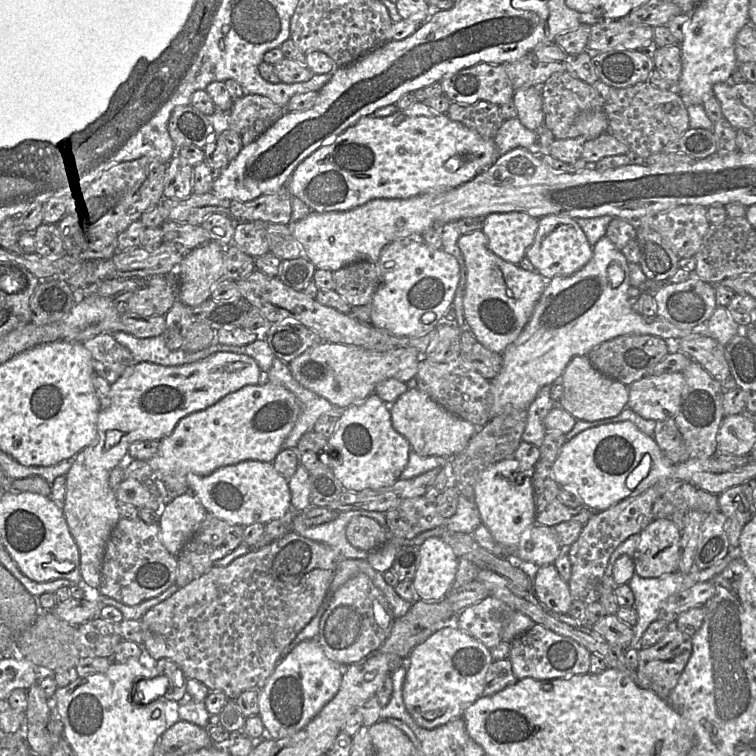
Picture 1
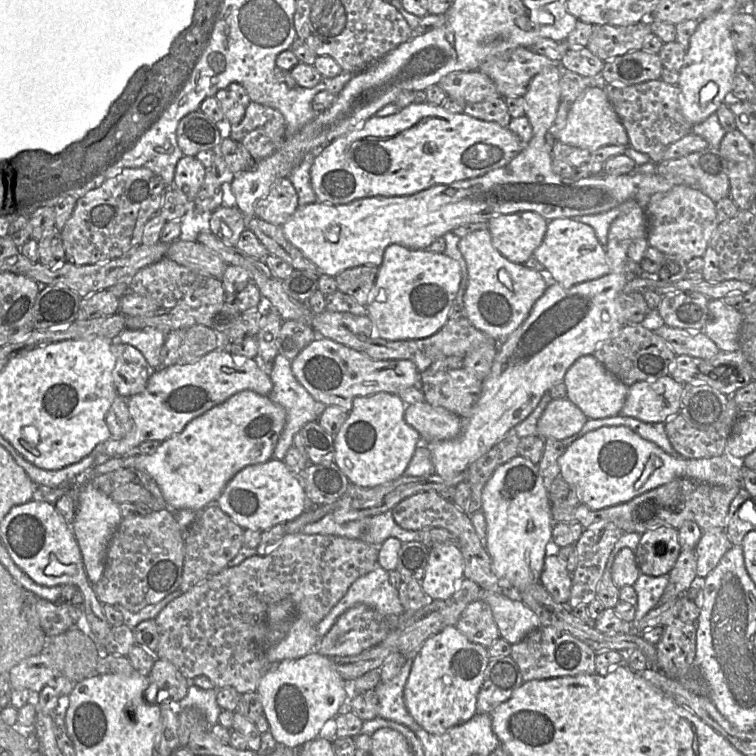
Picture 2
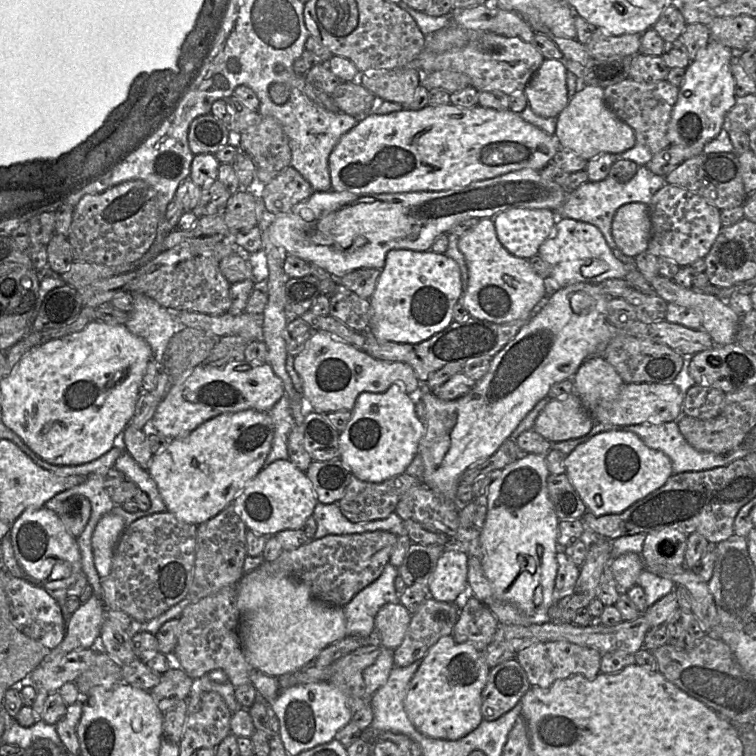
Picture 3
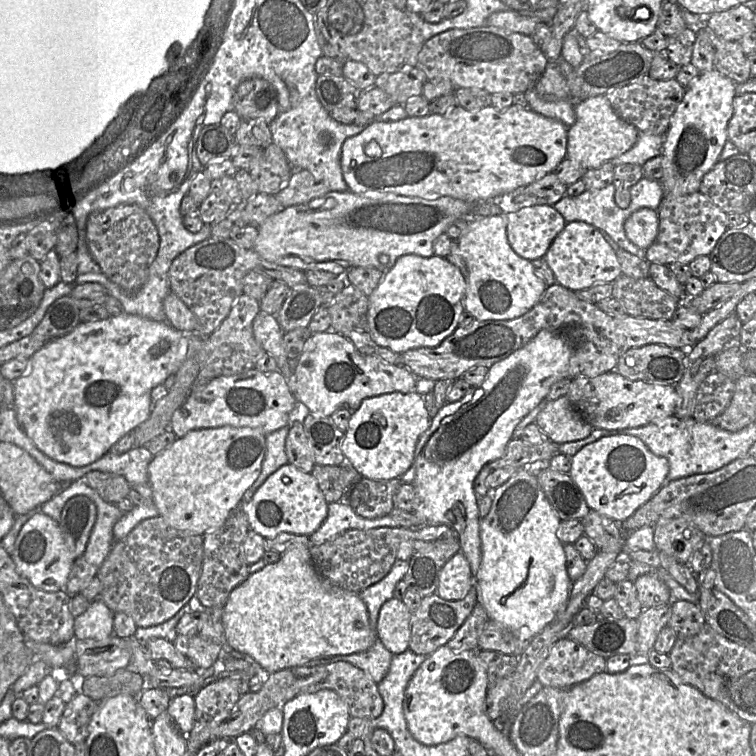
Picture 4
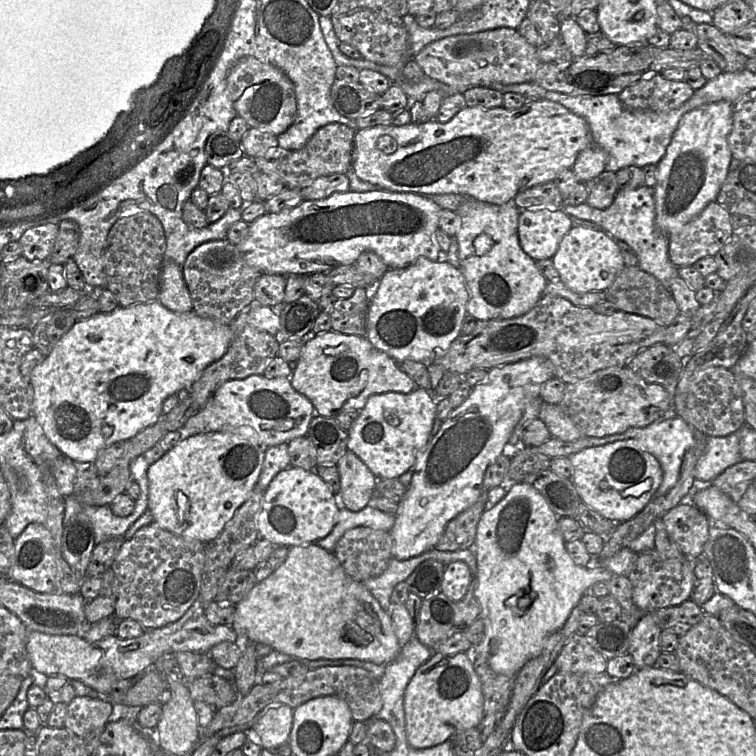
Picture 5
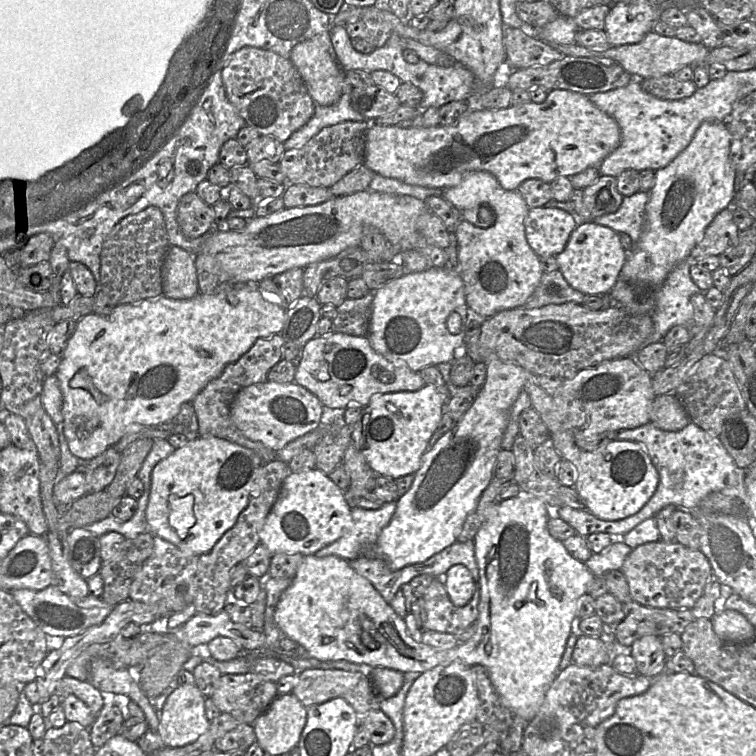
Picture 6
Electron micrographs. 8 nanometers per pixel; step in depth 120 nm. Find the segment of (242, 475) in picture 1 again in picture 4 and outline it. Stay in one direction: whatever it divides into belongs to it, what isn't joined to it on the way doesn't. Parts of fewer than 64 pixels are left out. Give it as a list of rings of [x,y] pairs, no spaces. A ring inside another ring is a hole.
[[[291,463],[272,473],[257,489],[247,505],[250,529],[272,539],[282,532],[311,536],[322,525],[328,514],[328,502],[317,480]]]

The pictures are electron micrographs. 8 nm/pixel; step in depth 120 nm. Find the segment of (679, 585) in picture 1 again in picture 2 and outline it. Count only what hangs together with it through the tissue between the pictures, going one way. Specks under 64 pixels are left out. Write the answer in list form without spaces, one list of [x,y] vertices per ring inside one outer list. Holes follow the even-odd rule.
[[[640,574],[632,586],[638,596],[635,619],[628,624],[629,631],[635,631],[636,624],[653,608],[659,605],[662,595],[669,583],[669,574],[662,576],[649,576]]]

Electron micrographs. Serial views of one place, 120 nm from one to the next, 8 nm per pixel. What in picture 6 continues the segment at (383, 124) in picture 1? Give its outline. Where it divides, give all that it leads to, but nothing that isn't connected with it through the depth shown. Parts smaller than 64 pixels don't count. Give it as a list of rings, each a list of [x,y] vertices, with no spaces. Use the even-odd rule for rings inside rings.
[[[556,89],[549,91],[545,101],[541,103],[530,101],[528,103],[520,105],[511,105],[507,108],[499,110],[470,109],[469,111],[465,112],[454,125],[403,128],[396,124],[371,124],[366,131],[365,139],[363,165],[365,165],[377,175],[381,175],[387,178],[394,178],[407,184],[444,190],[446,188],[459,185],[465,178],[465,176],[471,172],[486,171],[495,176],[503,189],[514,191],[517,190],[518,187],[527,179],[535,178],[551,183],[560,176],[572,177],[573,175],[580,173],[589,167],[596,166],[599,168],[599,164],[619,145],[621,134],[617,122],[611,116],[594,105],[590,101],[588,95],[563,89]]]

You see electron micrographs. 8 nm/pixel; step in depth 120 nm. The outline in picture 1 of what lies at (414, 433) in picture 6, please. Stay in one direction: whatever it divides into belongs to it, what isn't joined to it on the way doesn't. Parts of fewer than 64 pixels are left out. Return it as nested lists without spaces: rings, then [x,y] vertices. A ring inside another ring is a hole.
[[[374,393],[344,409],[335,432],[327,440],[335,454],[331,458],[334,475],[348,491],[392,485],[407,466],[411,451],[408,440],[393,427],[390,404]]]

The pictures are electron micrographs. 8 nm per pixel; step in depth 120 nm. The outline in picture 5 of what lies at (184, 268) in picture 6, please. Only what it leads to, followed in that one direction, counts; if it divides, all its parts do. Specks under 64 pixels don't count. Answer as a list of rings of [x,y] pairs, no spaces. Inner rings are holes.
[[[171,260],[163,262],[157,301],[176,313],[192,311],[192,300],[183,278],[182,266]]]

